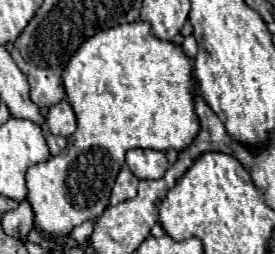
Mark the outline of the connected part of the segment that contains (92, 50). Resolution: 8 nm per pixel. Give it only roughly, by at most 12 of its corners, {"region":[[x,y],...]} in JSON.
{"region":[[134,21],[64,69],[68,149],[26,171],[34,225],[108,207],[126,151],[200,131],[192,59]]}

